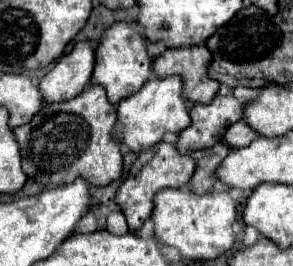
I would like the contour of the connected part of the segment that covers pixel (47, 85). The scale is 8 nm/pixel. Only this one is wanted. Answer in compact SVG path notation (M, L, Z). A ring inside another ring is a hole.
M89 42L75 44L73 52L59 58L53 70L39 82L39 92L45 102L71 100L83 92L93 72L95 52Z

